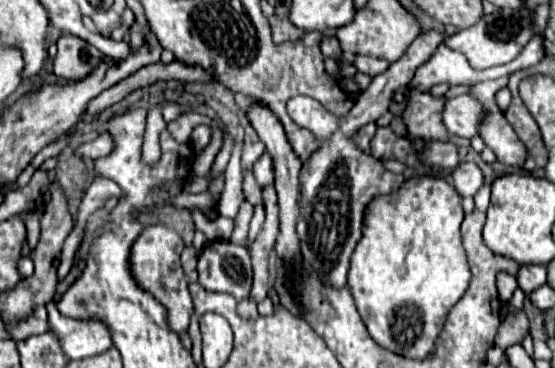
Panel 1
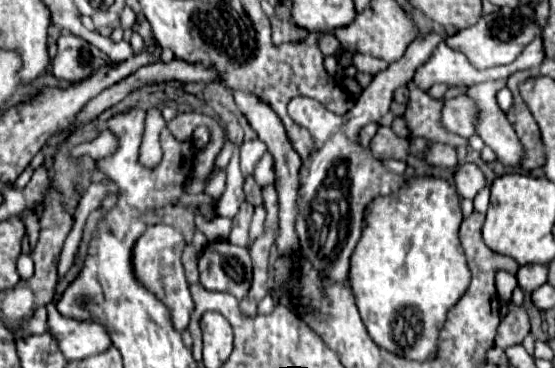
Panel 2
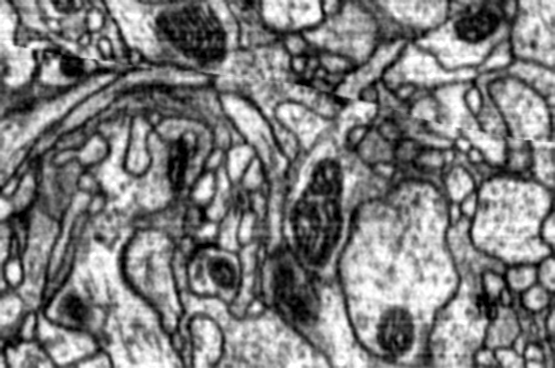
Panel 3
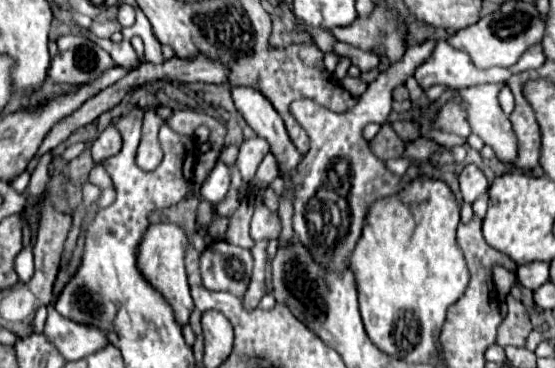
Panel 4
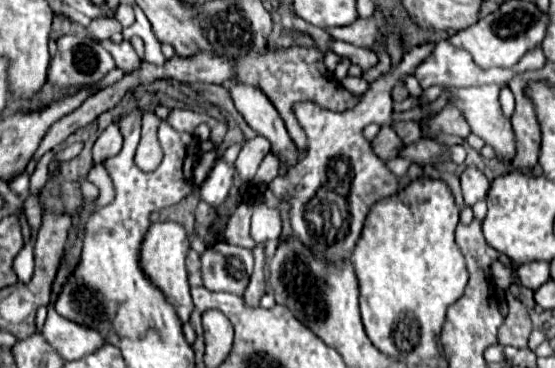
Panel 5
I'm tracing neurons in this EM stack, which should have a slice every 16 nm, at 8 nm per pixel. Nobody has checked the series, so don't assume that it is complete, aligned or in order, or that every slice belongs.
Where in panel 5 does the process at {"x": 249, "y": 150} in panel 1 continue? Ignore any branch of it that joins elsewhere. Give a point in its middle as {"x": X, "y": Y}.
{"x": 252, "y": 154}

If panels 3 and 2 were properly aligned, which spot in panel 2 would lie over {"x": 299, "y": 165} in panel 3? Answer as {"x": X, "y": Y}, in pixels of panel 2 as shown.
{"x": 311, "y": 161}

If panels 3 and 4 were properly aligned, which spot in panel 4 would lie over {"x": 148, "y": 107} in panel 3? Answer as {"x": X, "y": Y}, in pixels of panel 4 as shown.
{"x": 161, "y": 102}

